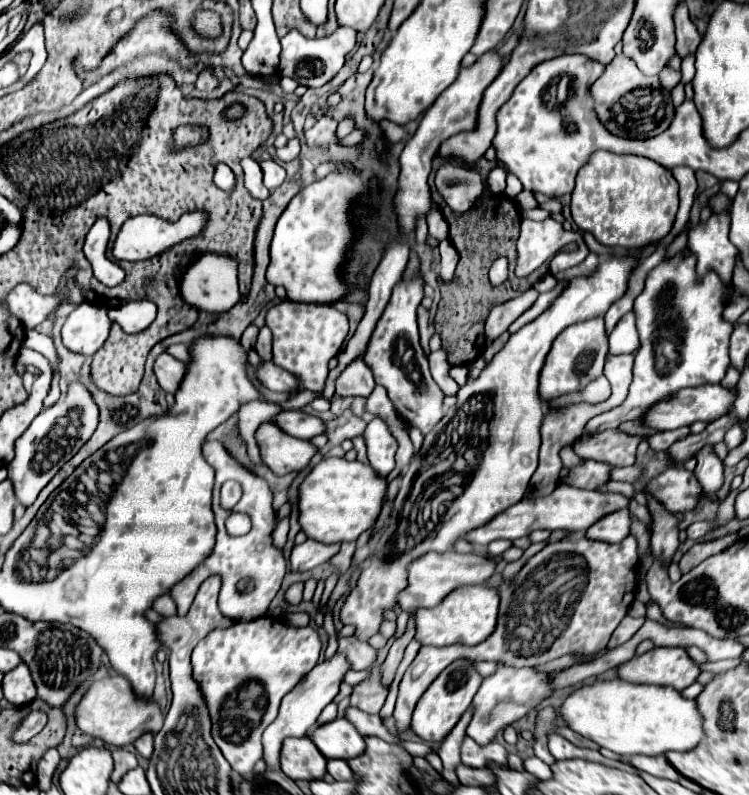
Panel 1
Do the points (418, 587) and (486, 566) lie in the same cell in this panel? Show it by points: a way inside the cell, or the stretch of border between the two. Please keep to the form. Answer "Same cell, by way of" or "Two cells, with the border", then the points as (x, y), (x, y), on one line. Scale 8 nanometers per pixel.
Same cell, by way of (452, 573)

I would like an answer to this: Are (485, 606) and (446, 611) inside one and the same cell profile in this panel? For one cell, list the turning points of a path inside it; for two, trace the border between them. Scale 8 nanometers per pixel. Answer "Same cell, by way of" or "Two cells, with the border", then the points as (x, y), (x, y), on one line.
Same cell, by way of (464, 598)

